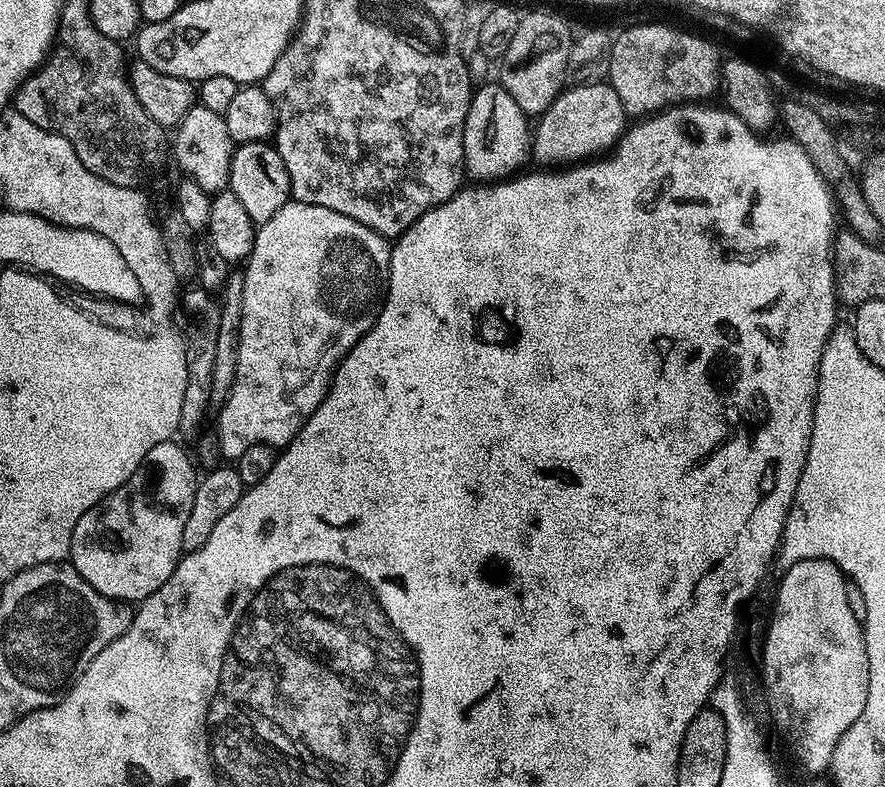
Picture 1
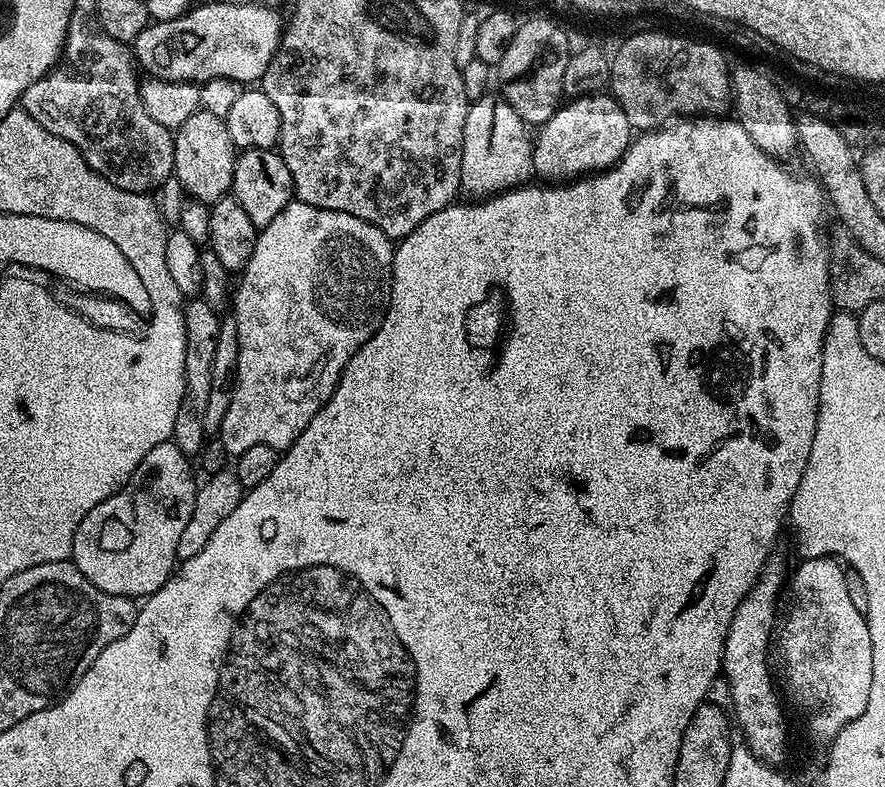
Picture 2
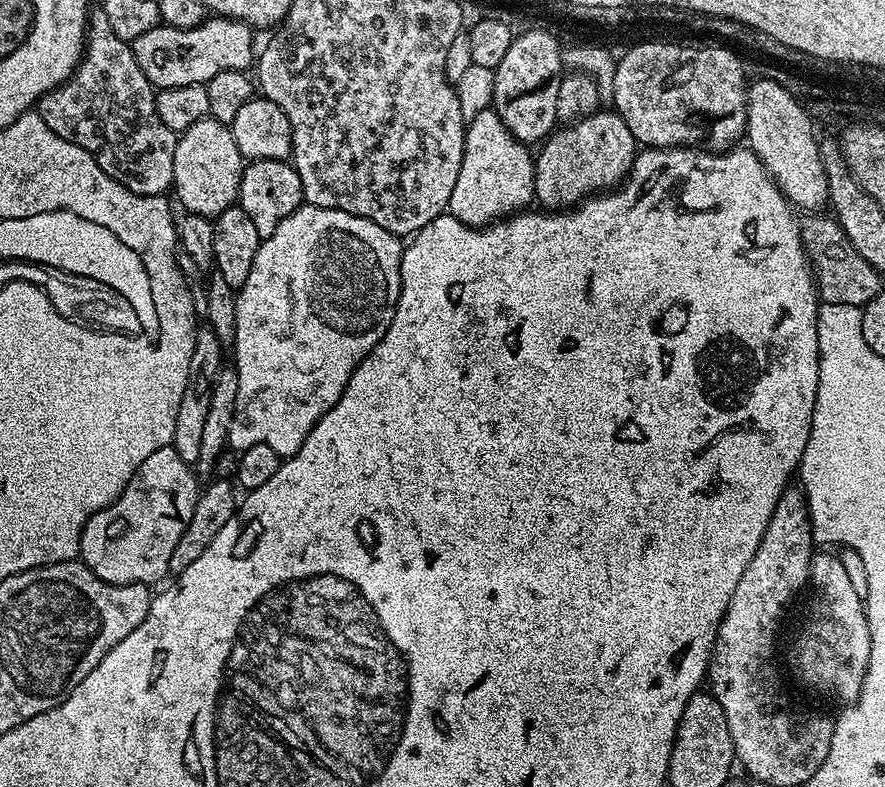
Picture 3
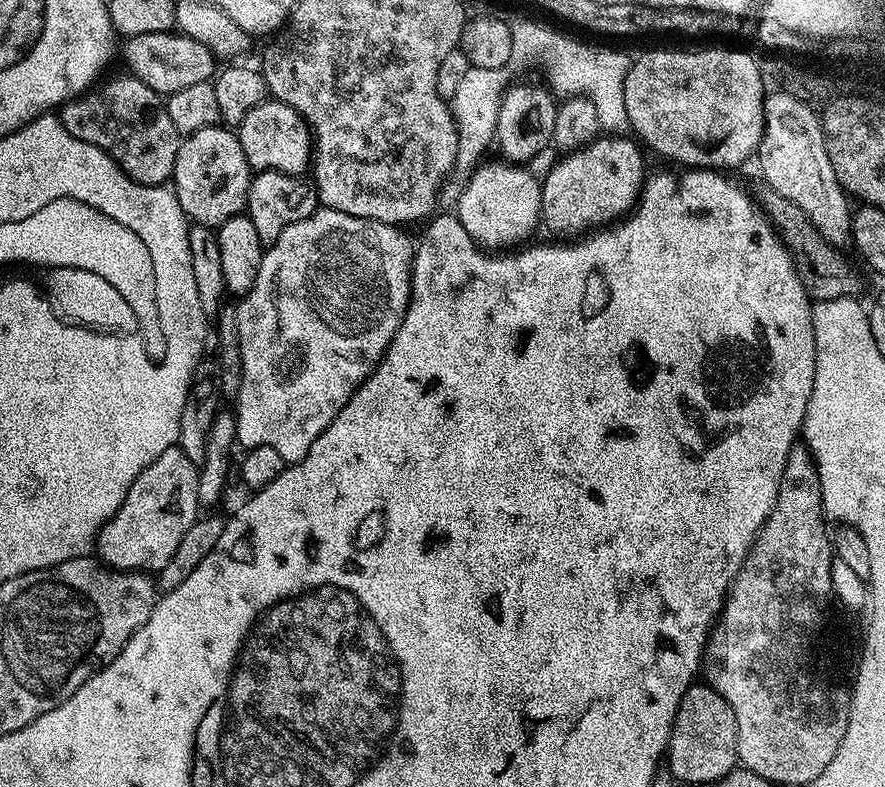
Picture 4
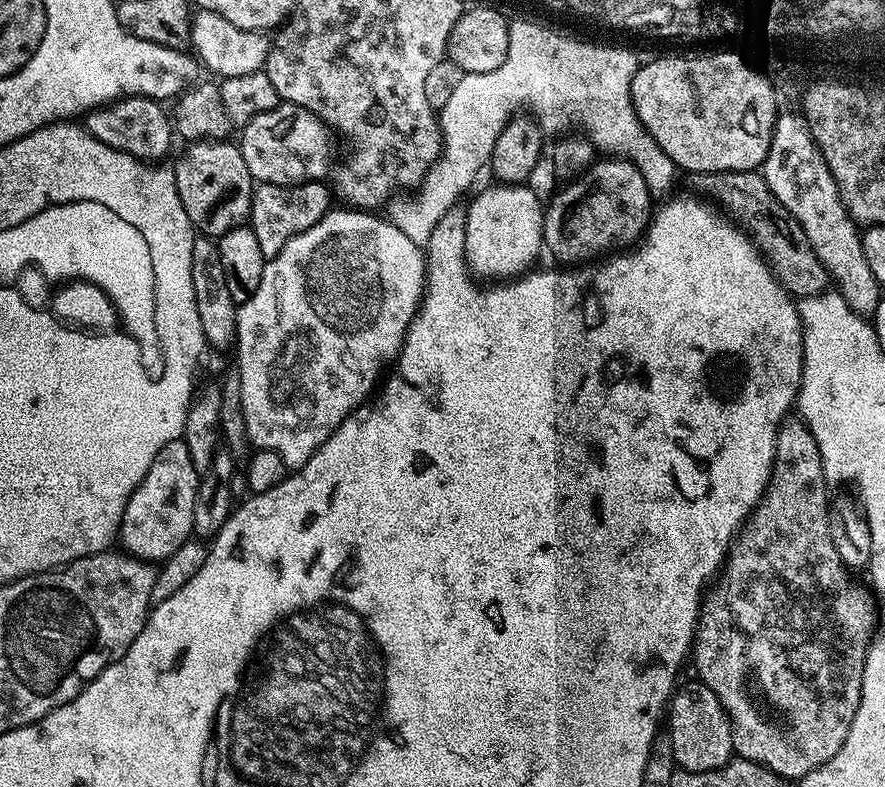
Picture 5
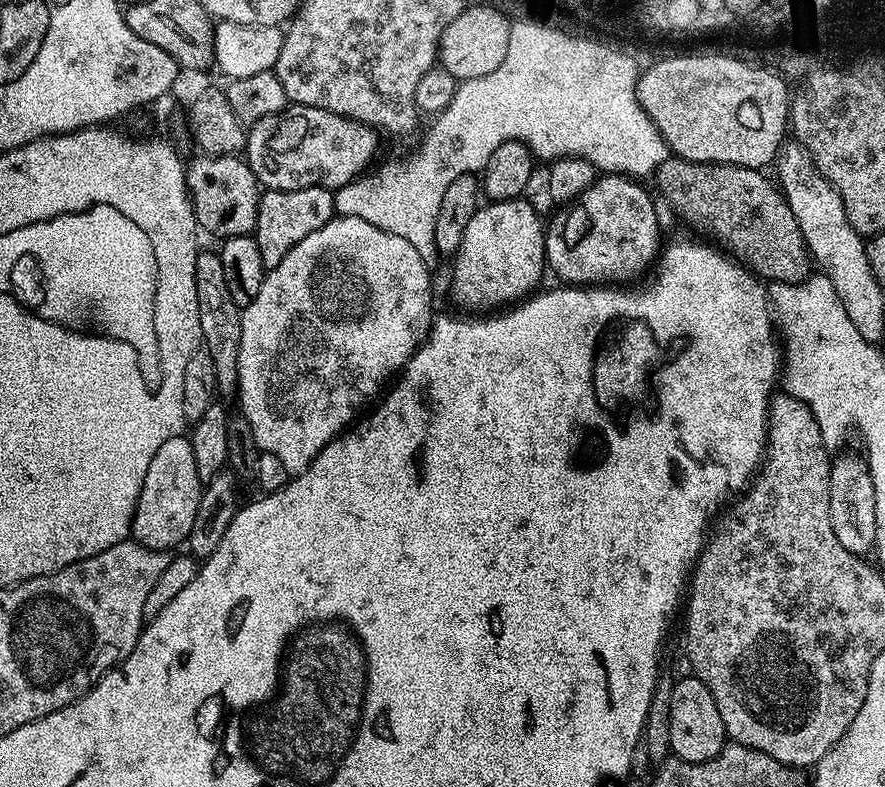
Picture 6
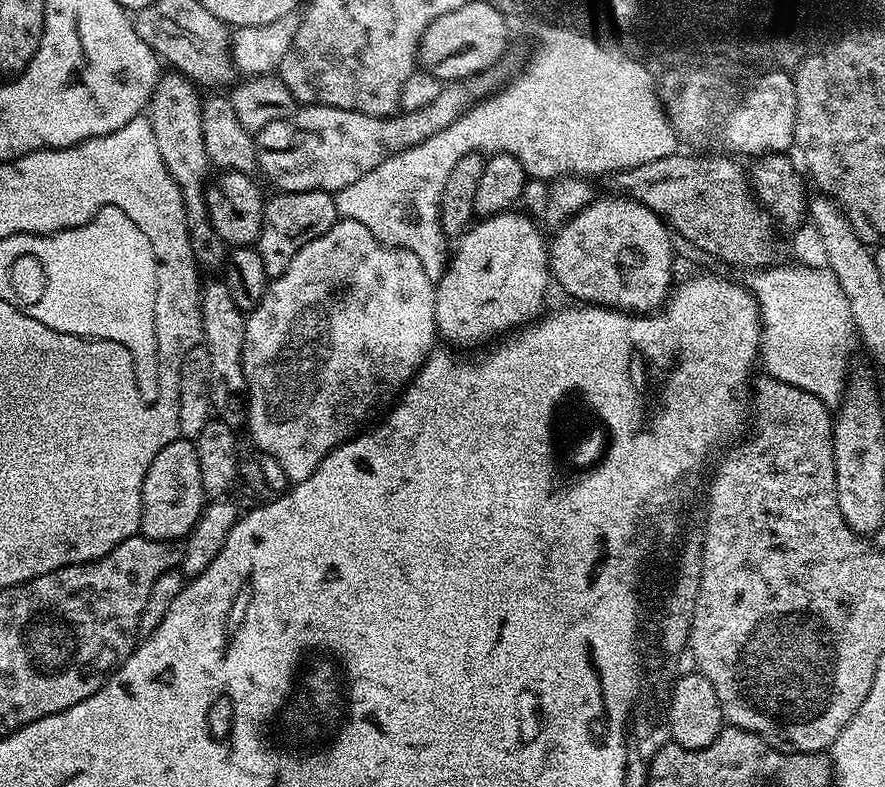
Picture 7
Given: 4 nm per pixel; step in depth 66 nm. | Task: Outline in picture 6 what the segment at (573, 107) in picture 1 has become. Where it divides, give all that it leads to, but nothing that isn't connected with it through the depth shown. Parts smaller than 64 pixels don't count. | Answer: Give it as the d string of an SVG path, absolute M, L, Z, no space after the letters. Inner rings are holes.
M604 174L546 224L544 258L557 281L568 286L612 286L651 269L662 251L660 216L639 179Z

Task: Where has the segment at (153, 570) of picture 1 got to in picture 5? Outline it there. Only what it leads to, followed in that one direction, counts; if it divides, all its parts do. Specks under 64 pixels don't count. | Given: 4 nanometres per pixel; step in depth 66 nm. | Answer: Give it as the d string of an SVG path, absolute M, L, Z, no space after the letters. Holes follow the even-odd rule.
M183 439L162 446L154 466L146 470L146 478L130 494L118 533L118 544L135 560L163 562L178 550L193 535L194 506L200 476L190 462L190 450L186 450Z

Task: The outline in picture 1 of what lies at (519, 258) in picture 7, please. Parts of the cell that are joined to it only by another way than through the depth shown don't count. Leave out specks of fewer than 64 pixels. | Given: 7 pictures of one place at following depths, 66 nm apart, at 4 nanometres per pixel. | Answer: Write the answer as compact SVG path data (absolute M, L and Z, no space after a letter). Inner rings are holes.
M499 82L475 89L464 123L464 166L476 182L495 182L519 173L530 160L530 120Z

